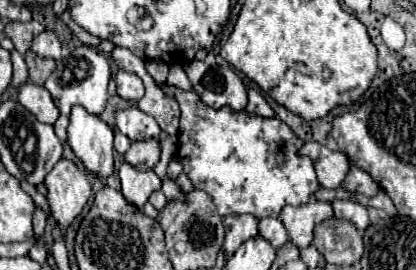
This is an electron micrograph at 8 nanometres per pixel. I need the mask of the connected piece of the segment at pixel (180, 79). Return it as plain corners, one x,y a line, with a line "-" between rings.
172,65
172,67
170,67
170,75
168,75
168,81
166,81
166,83
168,83
168,85
174,85
174,87
178,87
178,89
182,89
182,91
192,91
192,83
190,83
188,75
186,75
184,69
178,67
178,65

